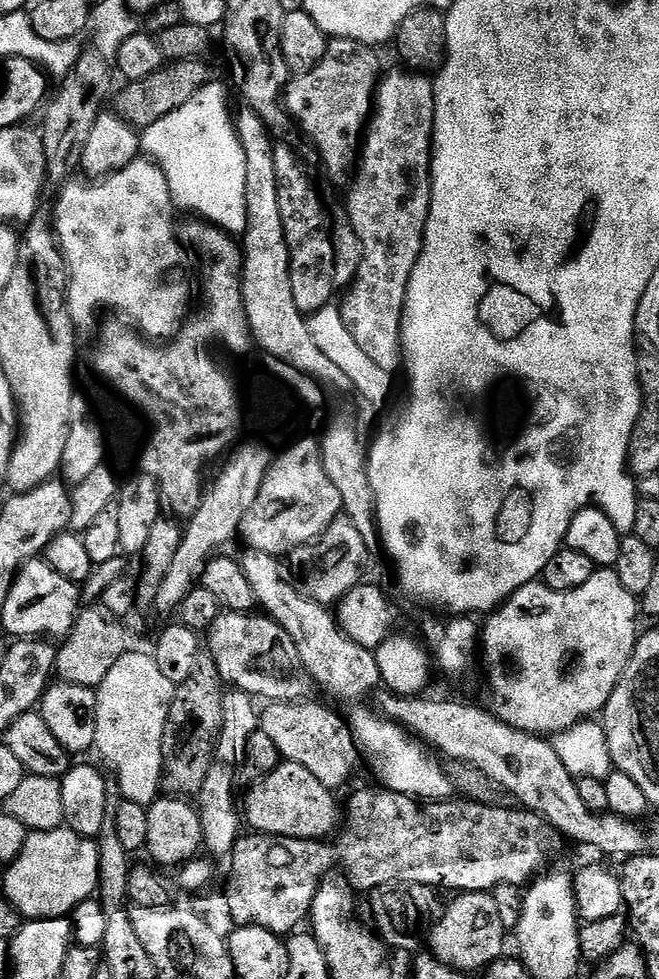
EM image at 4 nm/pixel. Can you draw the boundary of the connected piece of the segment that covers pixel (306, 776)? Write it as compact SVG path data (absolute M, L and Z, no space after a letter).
M281 762L269 776L249 788L252 789L248 797L242 800L242 820L247 827L248 824L252 827L249 829L253 833L282 840L323 841L341 823L342 808L332 797L335 796L333 789L322 786L304 766Z

